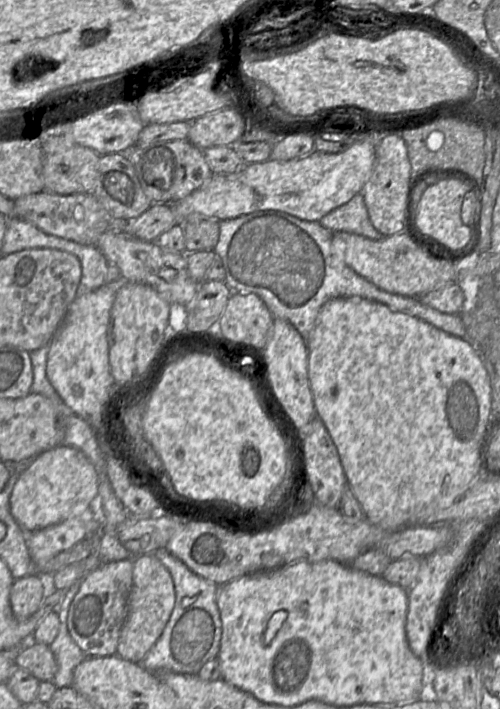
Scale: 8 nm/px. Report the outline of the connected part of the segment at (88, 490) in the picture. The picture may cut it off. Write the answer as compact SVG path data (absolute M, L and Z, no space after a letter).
M58 445L36 456L31 464L19 473L10 495L10 512L26 533L32 533L84 512L98 494L98 485L97 472L87 457L74 447Z

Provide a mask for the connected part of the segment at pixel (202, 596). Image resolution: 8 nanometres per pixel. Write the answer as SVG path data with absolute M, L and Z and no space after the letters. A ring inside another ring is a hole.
M159 548L154 553L148 553L153 554L169 571L173 583L174 583L174 589L175 589L175 604L173 607L173 610L171 612L171 615L169 617L169 620L167 624L165 625L165 628L163 629L163 632L161 633L158 640L155 642L155 644L152 646L152 648L148 651L148 653L143 658L141 665L146 668L147 670L151 672L162 672L162 671L171 671L174 673L179 674L188 674L188 675L197 675L201 667L210 659L216 658L219 653L220 648L220 639L222 634L222 623L220 619L220 612L217 606L217 593L218 593L218 585L214 582L210 582L205 580L204 578L198 576L193 571L191 571L180 559L172 555L166 548Z

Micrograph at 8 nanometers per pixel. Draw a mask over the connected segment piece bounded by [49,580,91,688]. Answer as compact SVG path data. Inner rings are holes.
M78 580L66 590L59 605L59 630L54 641L49 645L57 662L57 672L51 682L57 688L72 686L74 669L87 657L91 657L77 646L67 629L68 610L81 583L82 580Z

